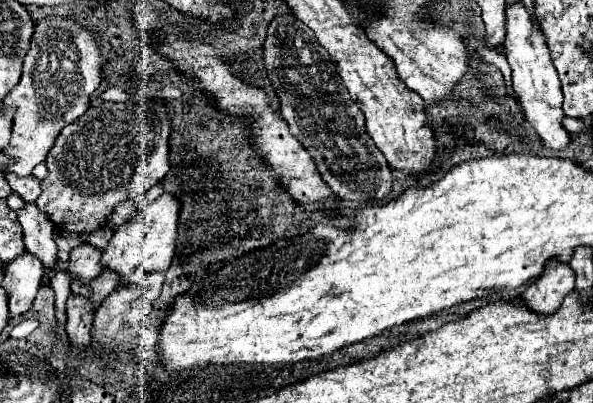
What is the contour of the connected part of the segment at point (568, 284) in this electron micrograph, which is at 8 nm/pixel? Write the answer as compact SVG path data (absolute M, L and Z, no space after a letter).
M550 261L532 285L520 295L522 303L528 309L534 309L538 315L552 315L562 305L564 297L574 289L574 271L568 263Z

